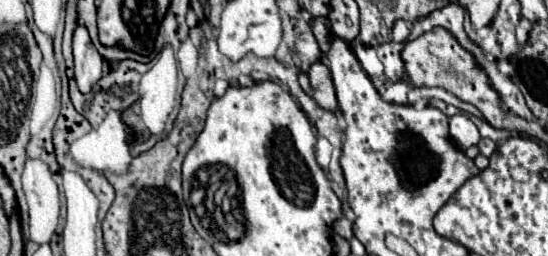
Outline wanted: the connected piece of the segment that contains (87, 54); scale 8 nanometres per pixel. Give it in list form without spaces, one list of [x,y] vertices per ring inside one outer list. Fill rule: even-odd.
[[[77,25],[73,33],[73,57],[75,57],[75,79],[83,93],[91,91],[93,85],[103,75],[103,57],[95,49],[95,45],[89,39],[87,27]]]

